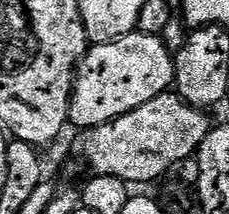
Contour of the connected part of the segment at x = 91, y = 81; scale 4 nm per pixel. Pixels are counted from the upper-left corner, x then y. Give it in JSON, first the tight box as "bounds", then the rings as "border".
{"bounds":[69,32,174,128],"border":[[[135,32],[114,42],[91,45],[76,67],[69,121],[78,128],[93,128],[167,93],[174,84],[174,54],[162,41],[157,34]]]}

